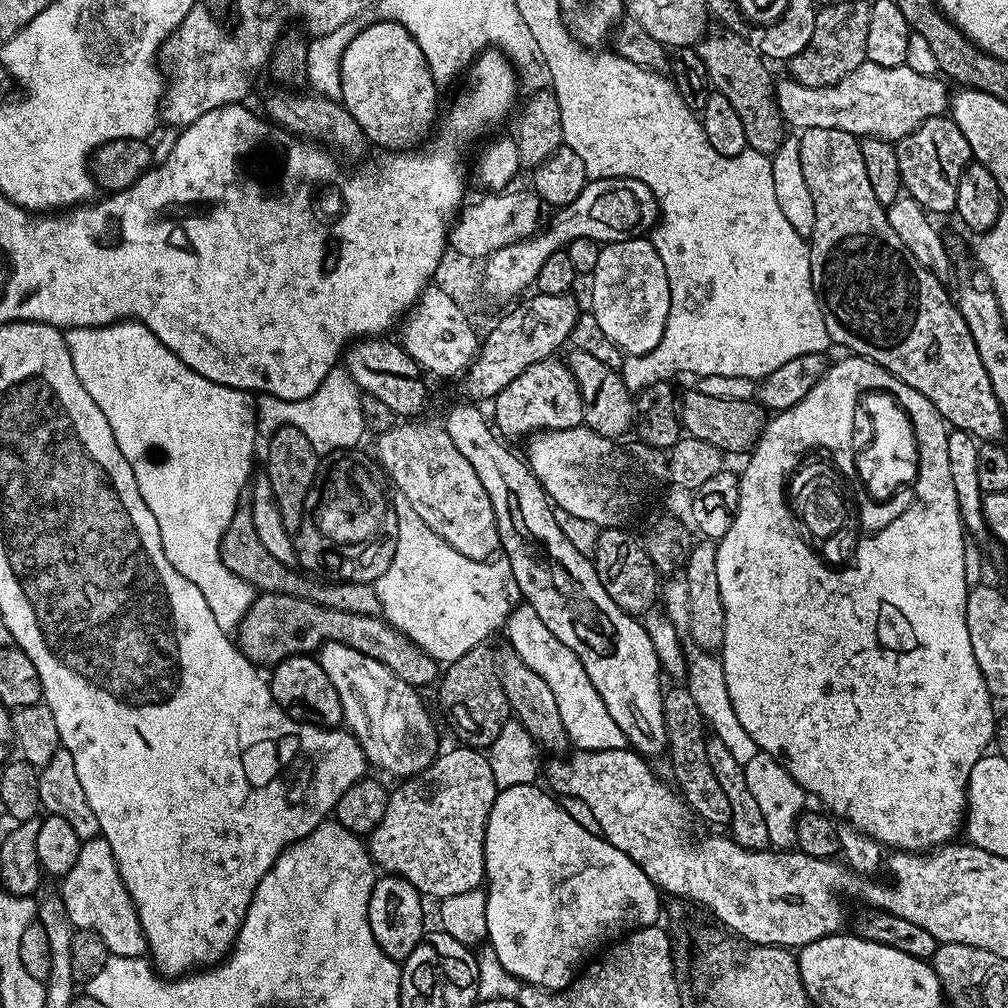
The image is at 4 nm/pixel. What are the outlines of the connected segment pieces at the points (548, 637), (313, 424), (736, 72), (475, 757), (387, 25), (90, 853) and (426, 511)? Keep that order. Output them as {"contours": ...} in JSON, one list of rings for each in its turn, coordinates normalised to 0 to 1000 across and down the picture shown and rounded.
{"contours":[[[[523,597],[513,599],[506,609],[502,620],[503,638],[511,644],[518,657],[530,665],[530,669],[538,669],[542,673],[542,681],[550,685],[550,692],[554,692],[554,704],[558,708],[558,716],[563,725],[563,733],[572,743],[588,746],[589,744],[613,744],[624,741],[623,733],[613,724],[613,716],[605,712],[605,704],[601,704],[601,696],[593,692],[593,685],[589,685],[589,677],[577,665],[577,657],[538,618],[538,613],[530,606],[530,601]]],[[[334,363],[326,367],[319,383],[315,383],[312,391],[299,397],[281,397],[275,393],[259,392],[254,399],[254,428],[259,434],[268,435],[277,422],[291,421],[296,427],[300,427],[300,431],[304,431],[304,435],[308,435],[308,442],[312,442],[315,450],[349,446],[356,441],[353,439],[361,433],[361,401],[357,396],[359,396],[359,390],[349,377],[349,372],[345,370],[344,365]]],[[[721,30],[713,31],[699,35],[689,45],[689,50],[700,65],[700,73],[706,80],[707,88],[724,97],[724,105],[732,109],[732,117],[736,117],[736,129],[740,129],[742,146],[767,153],[776,145],[780,134],[780,124],[770,104],[768,75],[762,72],[763,64],[747,41],[745,44],[738,40],[742,38],[737,35]]],[[[451,740],[452,742],[443,746],[436,747],[432,756],[423,764],[417,765],[415,769],[406,770],[400,773],[394,784],[390,783],[386,787],[386,792],[383,800],[383,807],[379,810],[379,815],[366,826],[363,840],[370,856],[382,866],[386,868],[399,869],[401,873],[413,880],[418,888],[422,890],[429,889],[432,893],[438,893],[442,890],[460,887],[460,885],[468,885],[475,882],[481,874],[481,821],[482,815],[485,813],[486,804],[489,803],[489,798],[492,795],[492,790],[495,782],[490,776],[490,768],[486,761],[486,756],[483,749],[477,743],[466,742],[463,740]]],[[[378,19],[372,23],[362,23],[339,54],[336,100],[359,125],[362,140],[370,139],[377,149],[409,149],[420,144],[434,126],[435,84],[427,73],[423,54],[398,24]]],[[[97,828],[80,836],[77,852],[59,877],[58,892],[63,895],[72,922],[97,927],[97,931],[105,935],[108,945],[113,948],[133,950],[146,945],[147,936],[137,911],[137,903],[121,875],[113,843],[109,843],[109,835],[105,835],[102,829]]],[[[393,419],[390,425],[383,426],[373,437],[372,455],[431,530],[450,542],[454,550],[462,550],[462,554],[489,555],[497,542],[486,490],[482,490],[474,470],[470,470],[470,462],[458,454],[439,424],[413,420],[417,419]]]]}

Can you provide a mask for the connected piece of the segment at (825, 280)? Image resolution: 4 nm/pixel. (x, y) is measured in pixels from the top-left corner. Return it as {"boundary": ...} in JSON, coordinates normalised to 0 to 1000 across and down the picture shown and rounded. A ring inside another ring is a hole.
{"boundary":[[[800,127],[793,132],[795,143],[795,159],[797,176],[800,177],[800,184],[804,187],[804,193],[808,198],[808,207],[811,219],[808,220],[808,228],[804,235],[802,251],[804,252],[804,276],[810,289],[810,301],[815,308],[822,338],[826,342],[834,341],[841,345],[842,350],[858,353],[861,357],[866,357],[871,363],[878,365],[884,373],[890,373],[899,383],[911,387],[913,393],[918,393],[927,403],[927,407],[937,417],[938,422],[945,426],[958,428],[972,438],[988,438],[993,436],[996,429],[997,406],[992,404],[990,395],[986,391],[986,383],[982,383],[982,375],[978,371],[978,363],[974,363],[974,355],[970,355],[970,343],[966,343],[966,335],[962,335],[962,327],[954,315],[948,299],[937,287],[938,279],[930,274],[923,266],[916,266],[903,252],[903,248],[887,232],[887,224],[883,224],[879,206],[872,202],[867,196],[866,186],[859,175],[858,162],[855,159],[855,149],[853,139],[844,135],[839,129],[815,129],[814,127]]]}

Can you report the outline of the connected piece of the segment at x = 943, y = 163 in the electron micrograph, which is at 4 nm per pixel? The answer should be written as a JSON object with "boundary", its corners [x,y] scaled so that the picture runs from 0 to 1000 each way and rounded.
{"boundary":[[[938,113],[928,115],[927,117],[919,117],[919,121],[915,121],[915,125],[911,125],[908,131],[899,133],[895,138],[888,140],[888,146],[891,157],[891,167],[894,169],[894,181],[896,189],[902,194],[906,194],[915,205],[922,211],[937,210],[945,205],[946,188],[948,182],[952,180],[952,175],[956,172],[964,159],[964,150],[958,141],[958,136],[954,134],[954,129],[950,129],[950,125],[944,120],[943,114]]]}

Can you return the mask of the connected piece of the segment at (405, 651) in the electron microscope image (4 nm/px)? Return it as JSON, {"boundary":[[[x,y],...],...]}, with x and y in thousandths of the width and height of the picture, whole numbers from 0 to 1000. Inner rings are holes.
{"boundary":[[[258,587],[248,605],[244,605],[236,624],[238,646],[255,661],[273,661],[289,651],[313,648],[329,635],[355,645],[355,649],[371,653],[371,657],[379,657],[379,661],[391,665],[391,669],[395,669],[399,677],[414,685],[421,685],[424,679],[432,680],[438,667],[438,660],[430,651],[420,647],[406,631],[386,619],[380,610],[347,609],[321,603],[318,599],[313,599],[311,595],[301,595],[298,591]]]}

